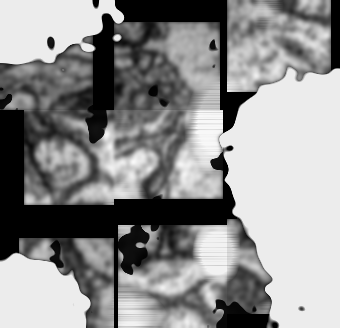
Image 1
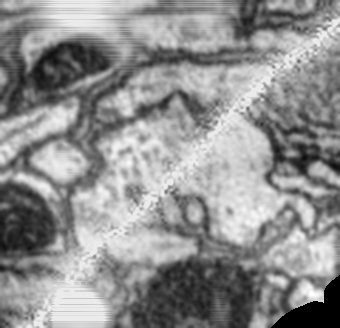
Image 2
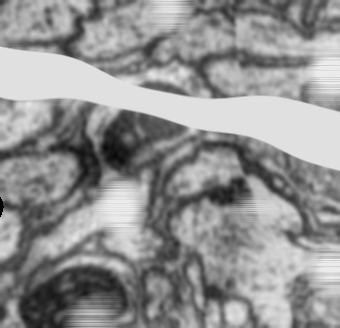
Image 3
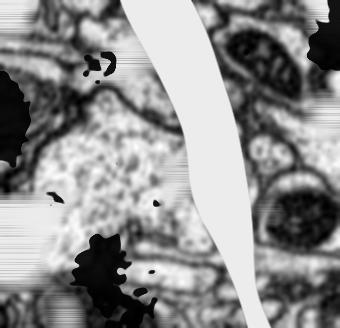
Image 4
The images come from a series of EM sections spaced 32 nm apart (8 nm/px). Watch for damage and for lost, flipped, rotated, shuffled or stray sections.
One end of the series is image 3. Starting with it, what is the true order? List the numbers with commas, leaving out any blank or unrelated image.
3, 2, 4, 1

